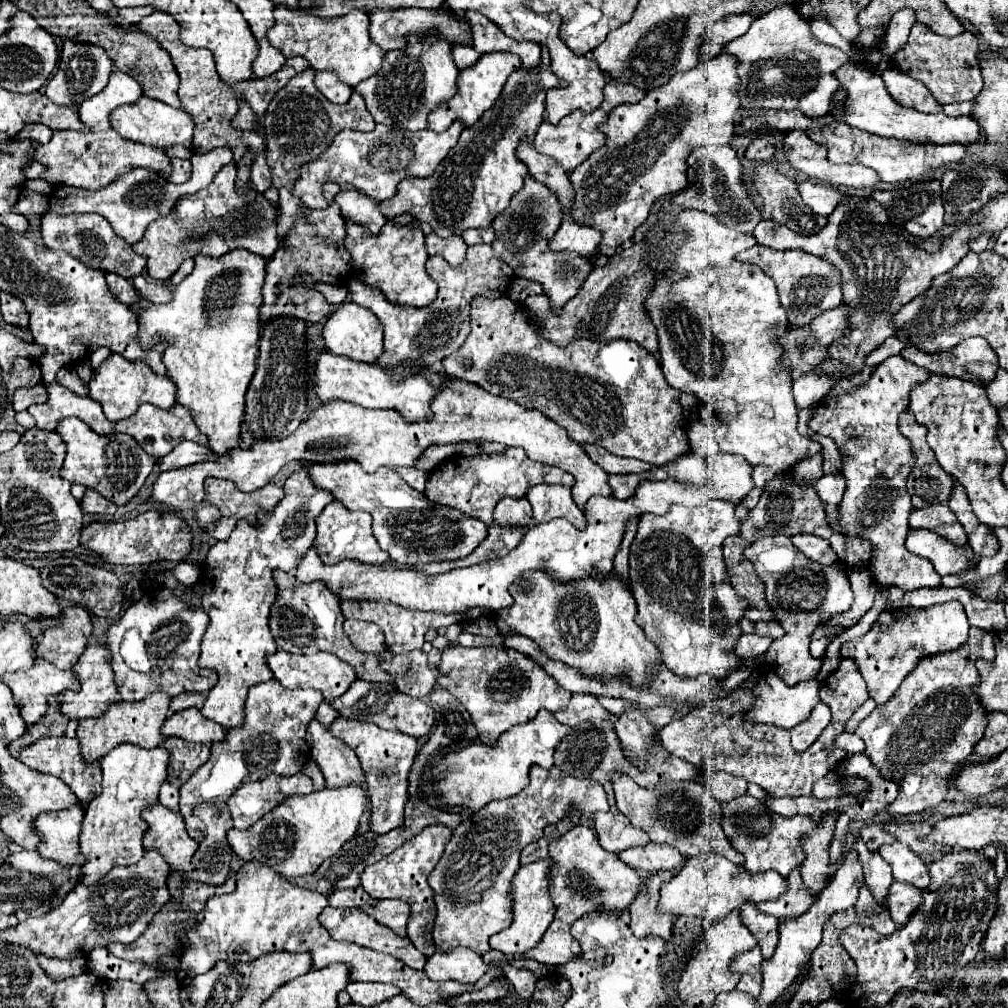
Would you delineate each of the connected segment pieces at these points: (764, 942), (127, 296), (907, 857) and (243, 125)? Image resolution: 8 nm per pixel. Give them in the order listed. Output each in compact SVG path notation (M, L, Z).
M747 901L741 905L741 919L745 923L745 927L755 935L761 951L763 951L763 959L769 959L777 947L777 925L779 921L771 915L761 913L755 903Z
M107 273L107 285L109 285L109 291L125 305L131 305L135 301L139 301L139 295L133 287L133 283L121 275L115 275L115 273Z
M903 843L883 845L879 855L891 865L895 881L905 881L915 885L917 889L927 889L929 885L929 869L927 865Z
M241 103L241 109L237 113L237 117L233 119L233 125L237 129L251 129L255 125L255 115L253 111L247 107L247 103Z

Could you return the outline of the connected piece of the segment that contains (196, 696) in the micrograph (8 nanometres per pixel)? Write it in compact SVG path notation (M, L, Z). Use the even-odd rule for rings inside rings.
M191 691L191 693L181 693L177 697L171 697L171 711L177 713L181 709L187 709L187 707L197 707L201 709L201 705L205 703L207 699L207 693L197 693L197 691Z

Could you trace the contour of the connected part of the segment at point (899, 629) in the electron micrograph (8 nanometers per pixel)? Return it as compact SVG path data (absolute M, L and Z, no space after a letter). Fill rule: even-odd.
M955 601L929 609L897 609L893 613L881 613L869 633L865 633L861 639L843 643L841 655L859 667L859 673L867 683L869 697L881 705L895 695L907 673L915 669L921 657L961 647L967 641L969 629L967 615L961 603Z

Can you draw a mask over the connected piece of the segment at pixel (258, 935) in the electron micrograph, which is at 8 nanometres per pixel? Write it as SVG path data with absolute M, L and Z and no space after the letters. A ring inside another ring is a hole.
M249 861L237 871L237 889L229 895L211 897L207 901L207 907L197 915L197 927L191 931L247 931L245 933L245 947L237 943L237 955L235 959L229 957L225 951L219 951L215 943L199 943L193 941L189 951L181 957L181 969L177 975L177 981L181 987L187 987L193 977L207 973L217 961L253 961L265 953L271 951L311 951L313 955L313 969L321 969L329 963L347 963L351 967L351 981L369 981L369 983L393 983L401 989L403 995L409 999L415 999L415 1003L431 1005L439 1003L443 999L457 997L465 991L481 989L489 985L491 981L501 977L499 969L489 969L475 985L459 983L459 981L433 981L427 977L425 971L417 971L407 967L403 961L397 961L395 957L373 951L369 947L361 947L347 941L335 941L329 937L327 929L317 921L319 913L327 905L327 895L307 891L303 887L297 887L289 883L285 877L281 877L277 871L273 871L269 865L259 861Z

